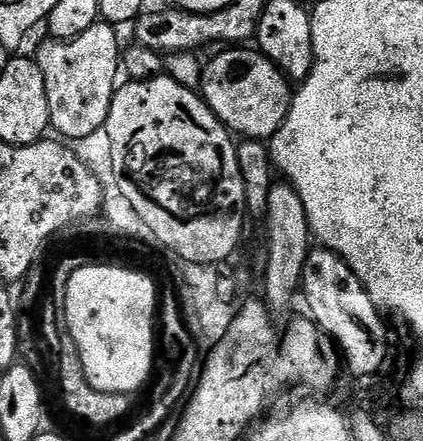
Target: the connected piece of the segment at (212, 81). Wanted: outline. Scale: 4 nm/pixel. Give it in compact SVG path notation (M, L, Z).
M233 46L221 50L225 52L204 65L203 99L226 128L242 132L242 137L265 142L281 129L289 113L291 84L260 50L250 48Z

